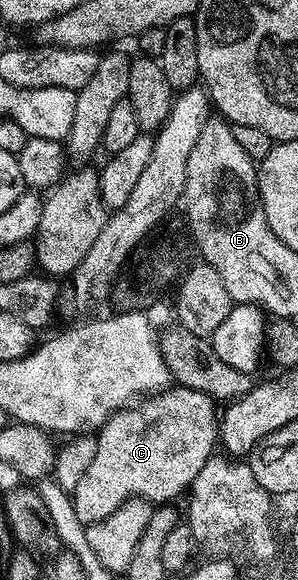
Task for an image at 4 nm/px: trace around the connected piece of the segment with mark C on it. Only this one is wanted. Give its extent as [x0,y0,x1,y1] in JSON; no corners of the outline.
[70,385,217,525]

